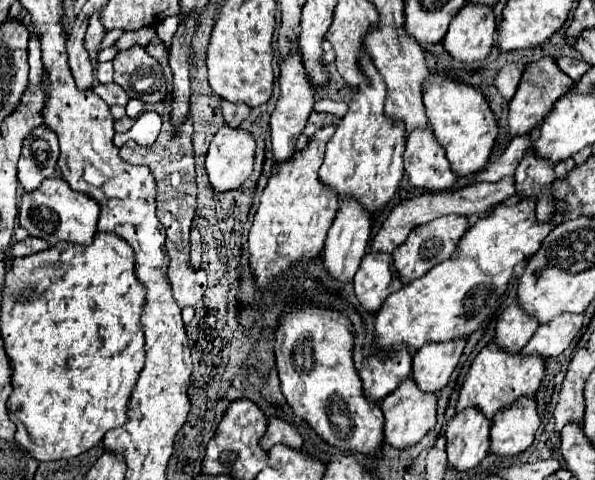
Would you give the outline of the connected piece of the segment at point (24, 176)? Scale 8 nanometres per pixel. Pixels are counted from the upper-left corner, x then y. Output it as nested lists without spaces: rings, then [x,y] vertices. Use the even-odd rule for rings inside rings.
[[[46,123],[34,127],[24,139],[18,159],[18,181],[22,183],[24,191],[38,189],[38,185],[54,173],[58,153],[60,149],[56,133]]]

